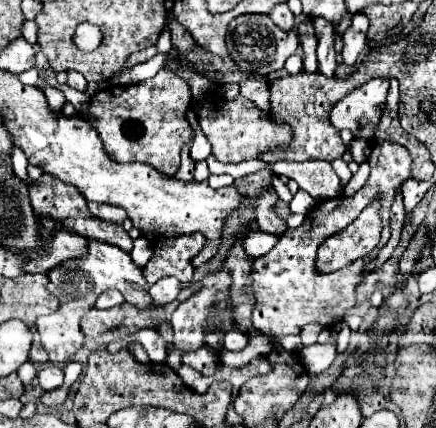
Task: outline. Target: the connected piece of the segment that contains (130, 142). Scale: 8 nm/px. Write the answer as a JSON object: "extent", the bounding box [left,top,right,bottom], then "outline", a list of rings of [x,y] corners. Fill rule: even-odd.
{"extent":[83,70,191,176],"outline":[[[159,70],[157,76],[137,86],[105,86],[89,100],[89,112],[83,114],[99,134],[105,152],[117,162],[143,162],[163,176],[175,176],[181,162],[181,148],[191,140],[191,126],[185,118],[191,106],[191,88],[171,70]]]}

